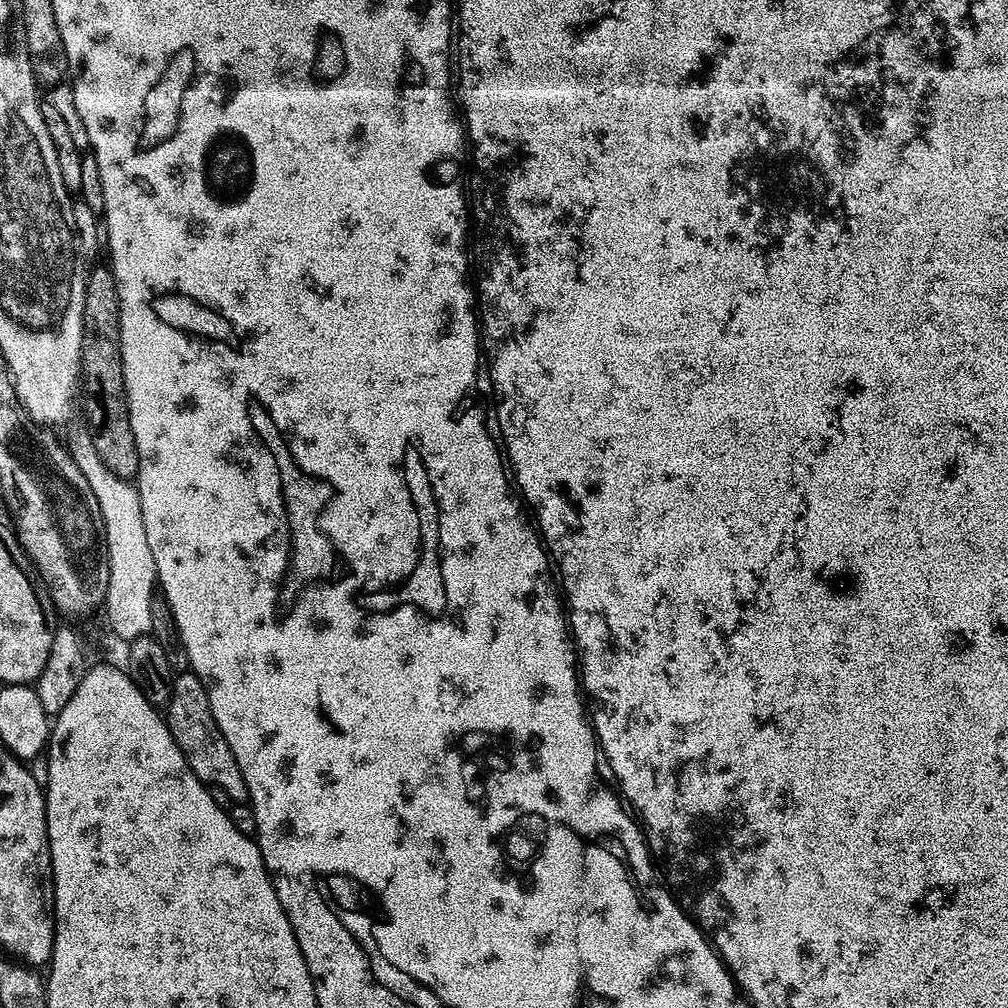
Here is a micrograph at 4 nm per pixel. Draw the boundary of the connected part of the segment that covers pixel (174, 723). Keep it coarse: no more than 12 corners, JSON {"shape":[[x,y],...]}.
{"shape":[[191,670],[173,679],[166,719],[192,773],[247,801],[246,778],[206,686]]}

